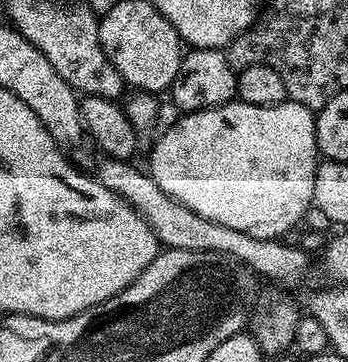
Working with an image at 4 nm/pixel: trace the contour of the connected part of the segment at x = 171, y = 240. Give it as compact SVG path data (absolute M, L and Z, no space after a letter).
M106 157L100 160L95 171L93 170L94 178L98 179L101 185L105 185L105 189L122 197L149 224L164 248L172 251L224 255L232 264L242 265L244 268L252 267L257 274L264 275L267 279L276 279L279 283L299 283L306 277L313 259L302 248L290 248L289 245L283 245L279 239L249 237L249 233L237 233L227 225L217 225L215 221L209 221L193 213L191 209L169 197L157 185L154 177L144 168L142 171L141 168L134 167L134 162Z

